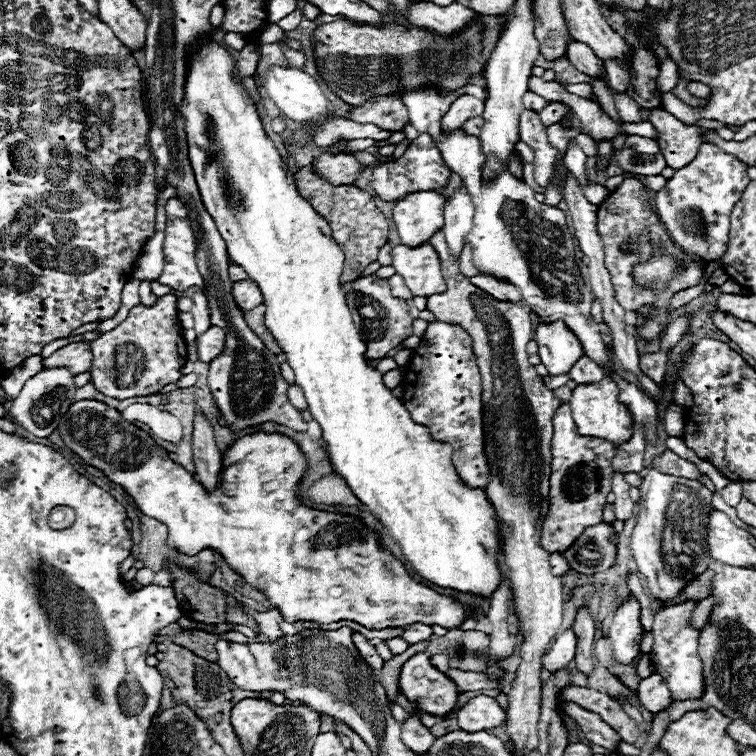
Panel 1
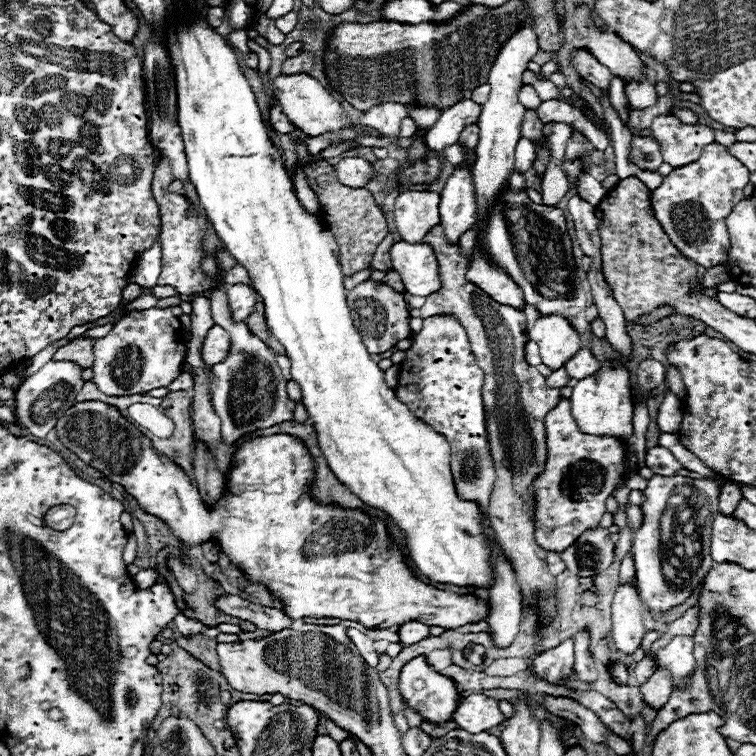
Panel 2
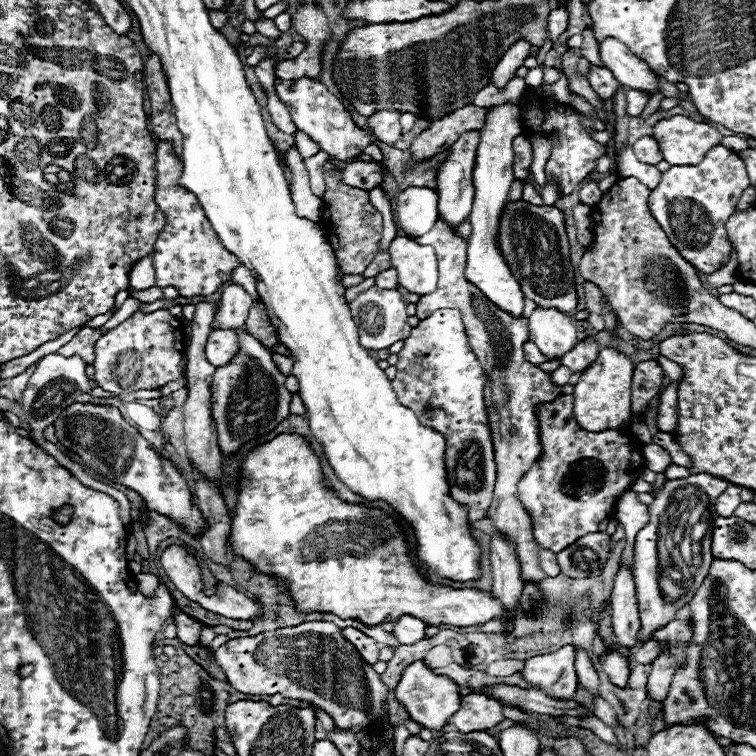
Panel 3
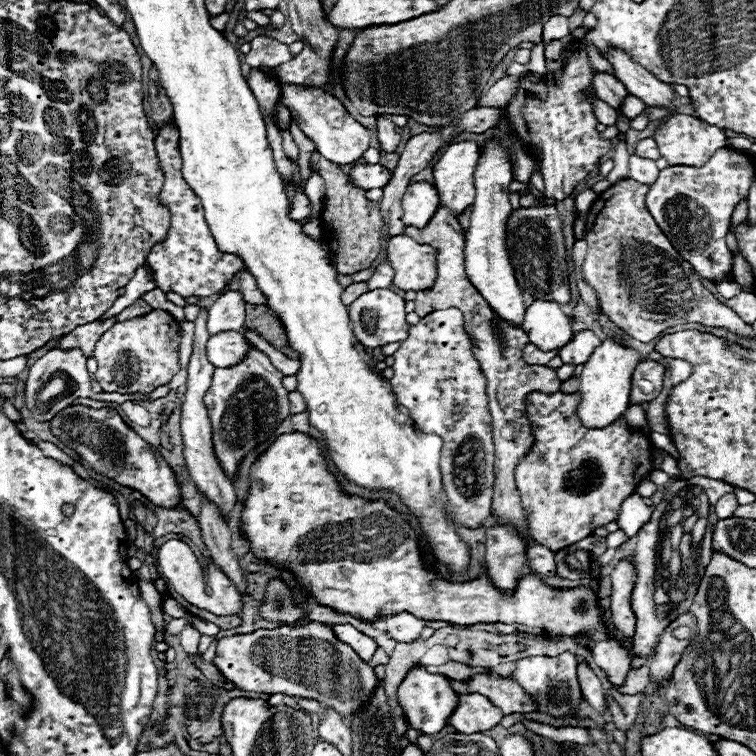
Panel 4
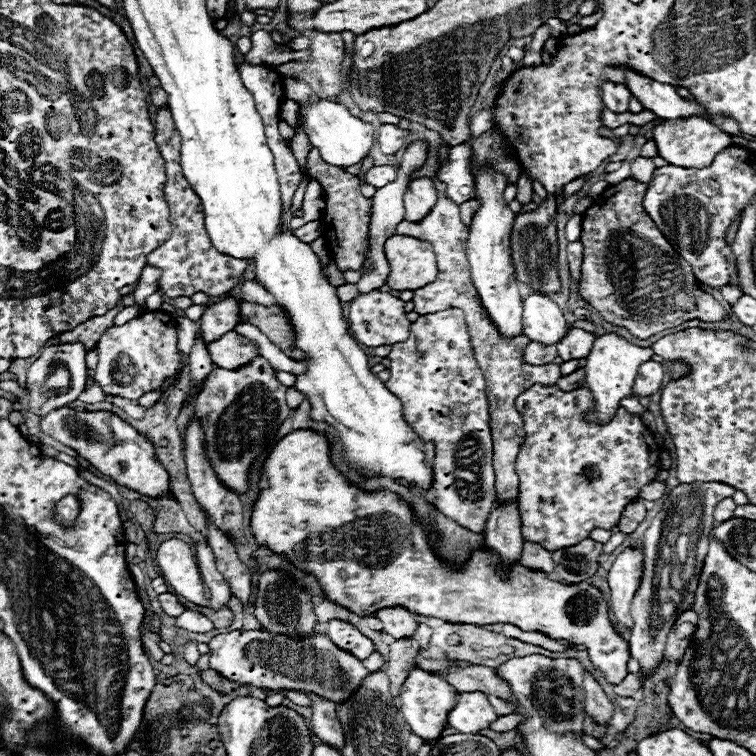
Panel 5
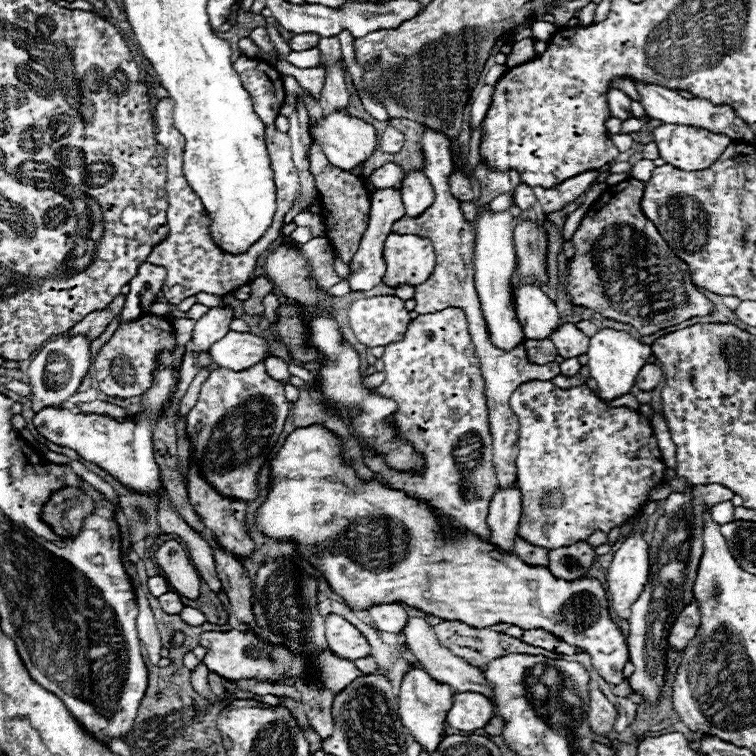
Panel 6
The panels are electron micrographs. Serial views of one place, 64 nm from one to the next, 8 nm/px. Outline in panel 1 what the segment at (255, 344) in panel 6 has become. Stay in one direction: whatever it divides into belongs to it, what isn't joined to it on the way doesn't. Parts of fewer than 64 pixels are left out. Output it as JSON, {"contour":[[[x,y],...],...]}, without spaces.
{"contour":[[[210,326],[202,336],[198,336],[198,356],[202,362],[212,362],[224,352],[226,332],[220,326]]]}

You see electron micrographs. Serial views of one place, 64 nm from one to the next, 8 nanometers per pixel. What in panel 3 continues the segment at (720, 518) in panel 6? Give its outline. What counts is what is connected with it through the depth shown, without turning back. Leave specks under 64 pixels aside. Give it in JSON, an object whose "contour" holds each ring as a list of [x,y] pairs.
{"contour":[[[728,484],[728,492],[724,492],[724,496],[720,496],[720,500],[716,500],[716,514],[722,518],[728,518],[734,514],[734,510],[740,504],[740,490],[736,488],[736,484]]]}

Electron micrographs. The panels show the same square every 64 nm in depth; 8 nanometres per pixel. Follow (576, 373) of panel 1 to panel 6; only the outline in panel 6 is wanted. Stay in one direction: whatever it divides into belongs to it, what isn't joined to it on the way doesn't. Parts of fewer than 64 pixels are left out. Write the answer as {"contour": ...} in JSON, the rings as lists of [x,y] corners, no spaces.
{"contour":[[[568,322],[560,324],[550,334],[550,340],[554,342],[562,358],[576,358],[580,354],[586,354],[588,342],[590,342],[590,338],[582,330],[578,330],[574,324],[568,324]]]}

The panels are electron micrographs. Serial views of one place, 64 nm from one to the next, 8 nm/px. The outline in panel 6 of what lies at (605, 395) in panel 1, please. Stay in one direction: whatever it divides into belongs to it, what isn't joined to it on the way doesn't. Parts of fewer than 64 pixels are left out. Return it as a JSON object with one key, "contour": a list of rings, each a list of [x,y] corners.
{"contour":[[[602,328],[590,338],[590,346],[588,346],[586,354],[588,354],[590,378],[594,378],[598,382],[600,398],[612,400],[612,398],[618,398],[618,396],[632,390],[632,384],[636,382],[640,368],[652,356],[652,350],[650,350],[648,344],[640,344],[628,332],[620,332],[620,330],[614,330],[614,328]]]}

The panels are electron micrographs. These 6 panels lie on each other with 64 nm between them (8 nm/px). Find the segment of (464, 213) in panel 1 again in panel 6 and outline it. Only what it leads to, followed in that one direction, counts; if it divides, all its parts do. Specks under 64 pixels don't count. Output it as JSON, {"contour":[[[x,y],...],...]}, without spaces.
{"contour":[[[462,170],[450,174],[450,192],[452,192],[452,196],[456,196],[456,200],[460,200],[460,202],[472,202],[472,200],[474,200],[472,182],[470,182],[470,178],[466,178],[466,176],[462,174]]]}

